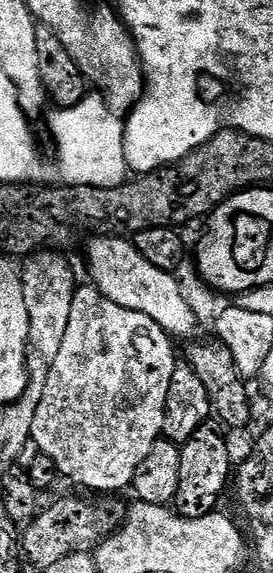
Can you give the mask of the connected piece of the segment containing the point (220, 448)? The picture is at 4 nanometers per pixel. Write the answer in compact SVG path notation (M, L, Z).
M209 419L204 425L197 427L197 431L193 431L189 440L182 442L179 451L181 473L173 502L174 512L180 517L197 519L216 512L218 505L215 504L218 503L223 488L226 485L228 488L233 477L233 465L231 469L231 453L227 450L226 435L228 436L214 420Z

